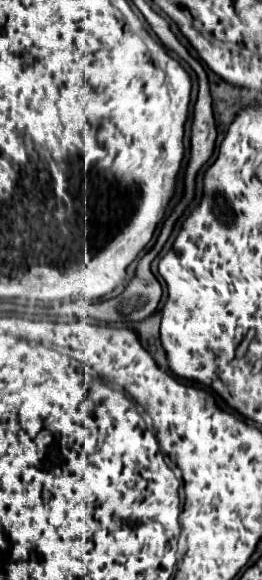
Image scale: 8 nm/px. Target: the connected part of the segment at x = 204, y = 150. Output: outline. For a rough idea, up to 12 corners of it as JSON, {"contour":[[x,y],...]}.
{"contour":[[190,65],[200,83],[194,105],[192,149],[184,185],[196,185],[212,157],[216,123],[204,67]]}

